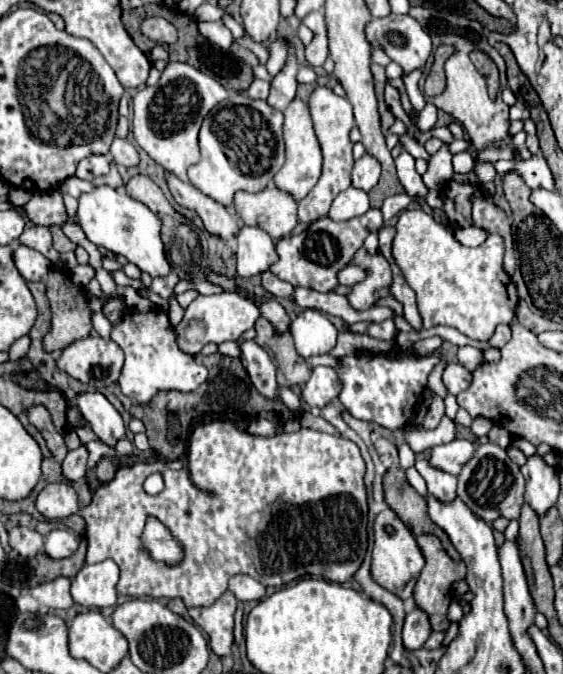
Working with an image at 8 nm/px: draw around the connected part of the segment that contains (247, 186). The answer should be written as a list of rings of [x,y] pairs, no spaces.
[[[231,92],[225,102],[205,116],[199,132],[199,146],[201,160],[187,170],[191,184],[231,208],[235,192],[265,190],[285,164],[283,112],[271,108],[265,100],[253,100],[245,94]]]

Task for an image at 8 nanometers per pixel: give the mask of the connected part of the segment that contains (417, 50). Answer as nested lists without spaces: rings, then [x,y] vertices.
[[[409,14],[373,18],[367,26],[367,40],[381,46],[387,56],[403,66],[403,72],[421,68],[431,54],[431,38]]]

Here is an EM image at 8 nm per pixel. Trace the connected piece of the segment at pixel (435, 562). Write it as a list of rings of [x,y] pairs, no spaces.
[[[421,534],[417,536],[417,544],[421,546],[423,554],[425,554],[425,568],[417,580],[417,586],[415,586],[415,602],[419,608],[423,608],[427,614],[429,614],[429,620],[431,620],[431,626],[433,630],[447,630],[449,628],[449,618],[447,618],[447,610],[449,610],[449,604],[453,600],[453,582],[459,580],[459,578],[465,578],[467,570],[465,570],[465,564],[463,562],[453,562],[447,552],[443,550],[441,542],[437,536],[433,534]]]

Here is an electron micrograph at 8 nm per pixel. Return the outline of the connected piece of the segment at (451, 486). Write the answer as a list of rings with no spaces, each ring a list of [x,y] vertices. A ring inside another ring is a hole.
[[[431,448],[423,450],[417,454],[415,458],[415,468],[417,472],[425,478],[427,482],[427,490],[437,496],[439,500],[453,500],[455,490],[457,490],[457,478],[451,476],[449,472],[441,470],[441,468],[435,468],[429,464],[429,456],[431,456]]]

